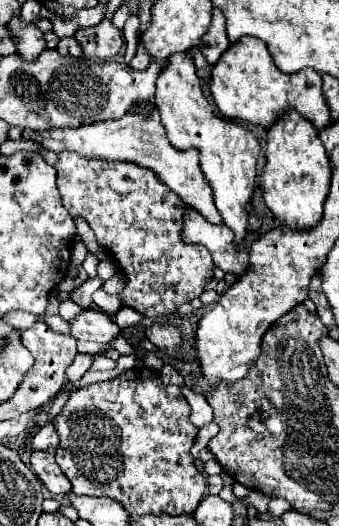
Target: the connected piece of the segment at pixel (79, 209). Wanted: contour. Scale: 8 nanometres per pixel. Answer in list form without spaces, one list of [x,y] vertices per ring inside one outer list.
[[[62,151],[58,155],[58,189],[62,195],[62,205],[70,211],[72,217],[82,217],[90,229],[94,231],[98,243],[112,253],[110,257],[122,267],[128,277],[126,289],[120,293],[122,301],[140,311],[146,317],[170,315],[182,303],[188,303],[194,297],[200,297],[206,289],[206,283],[212,279],[212,257],[208,249],[202,245],[186,245],[180,239],[182,231],[182,213],[184,203],[178,195],[172,195],[152,171],[144,167],[136,167],[134,163],[106,163],[106,161],[92,161],[84,159],[72,151]]]

